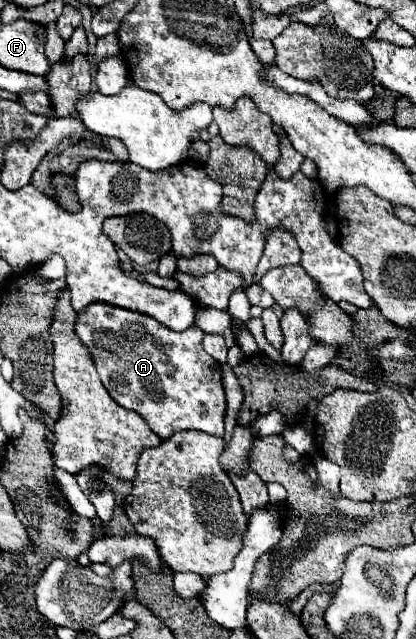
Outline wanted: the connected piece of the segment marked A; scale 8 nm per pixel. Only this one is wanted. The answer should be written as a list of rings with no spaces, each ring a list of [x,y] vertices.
[[[90,304],[78,314],[76,332],[88,346],[102,384],[110,396],[124,408],[138,412],[162,440],[180,430],[200,430],[212,436],[224,436],[226,396],[220,382],[220,364],[216,364],[216,360],[212,360],[212,356],[208,356],[202,348],[204,332],[200,328],[190,326],[184,332],[174,332],[142,312],[116,308],[110,304]]]

